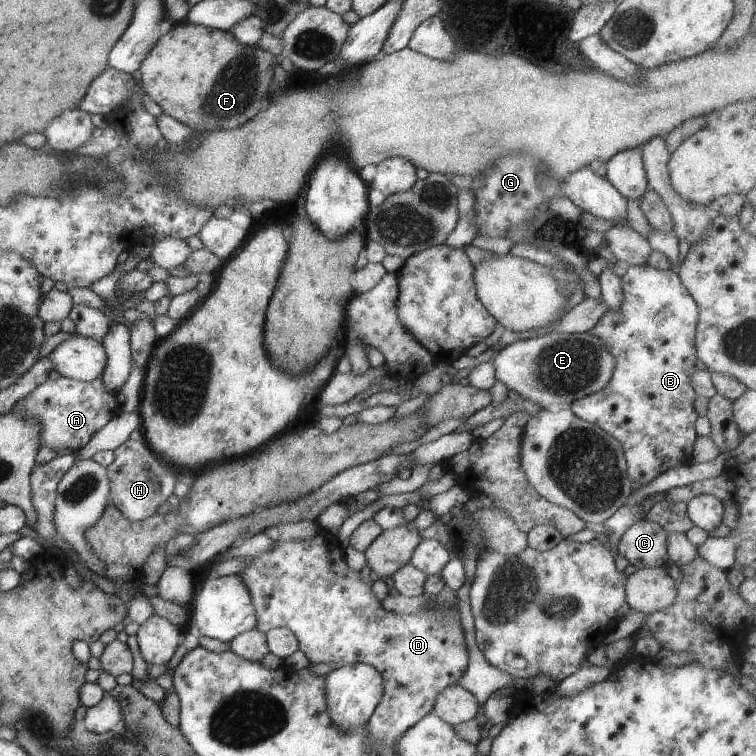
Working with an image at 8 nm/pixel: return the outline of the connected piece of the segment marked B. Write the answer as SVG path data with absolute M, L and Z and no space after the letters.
M647 264L627 266L620 277L620 285L623 302L615 311L607 309L589 330L589 334L605 342L609 354L615 358L611 378L601 390L571 402L570 409L577 418L597 426L619 442L623 448L629 480L643 486L666 470L691 462L691 446L696 437L693 422L698 417L692 407L696 394L691 376L696 371L694 334L699 311L695 300L683 288L677 273L669 269L657 270Z

